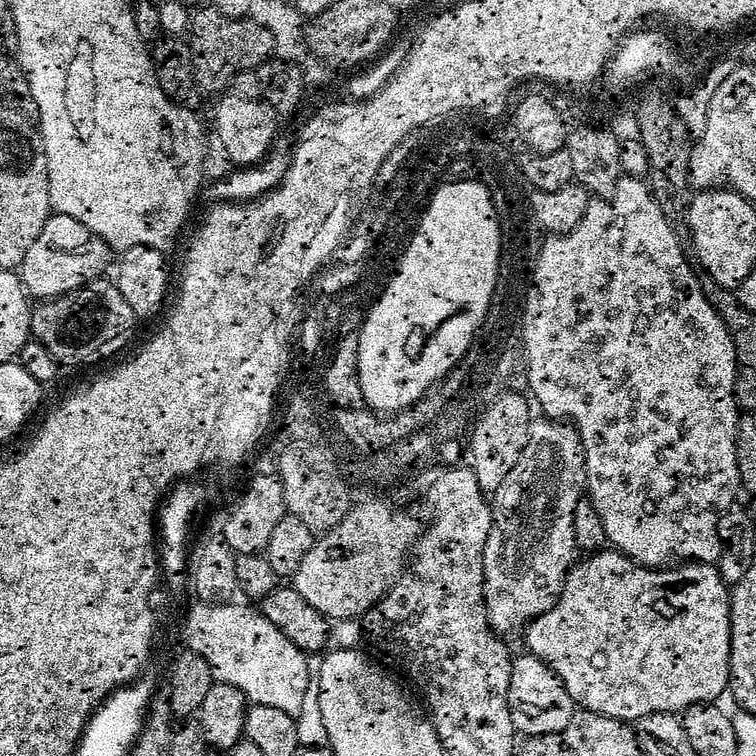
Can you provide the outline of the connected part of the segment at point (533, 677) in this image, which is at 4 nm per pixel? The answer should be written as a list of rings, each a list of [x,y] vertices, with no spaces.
[[[531,654],[517,655],[512,661],[510,670],[510,718],[513,729],[521,732],[521,737],[545,736],[561,732],[570,722],[574,711],[574,701],[566,690],[566,686],[554,674],[554,670],[543,664],[537,656]]]

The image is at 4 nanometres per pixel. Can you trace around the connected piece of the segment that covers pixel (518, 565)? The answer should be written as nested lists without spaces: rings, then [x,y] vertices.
[[[543,414],[533,415],[530,426],[528,427],[528,441],[518,458],[514,462],[514,470],[502,478],[502,486],[491,497],[492,505],[492,529],[488,535],[488,541],[484,547],[484,602],[488,606],[488,620],[491,621],[497,633],[512,632],[523,629],[532,623],[536,617],[541,616],[546,610],[550,610],[556,605],[556,600],[560,597],[561,590],[564,589],[564,580],[568,577],[568,570],[574,563],[574,555],[577,551],[576,539],[574,538],[574,506],[586,492],[586,473],[584,471],[584,443],[580,441],[580,433],[576,431],[571,423],[561,422],[551,419]]]

